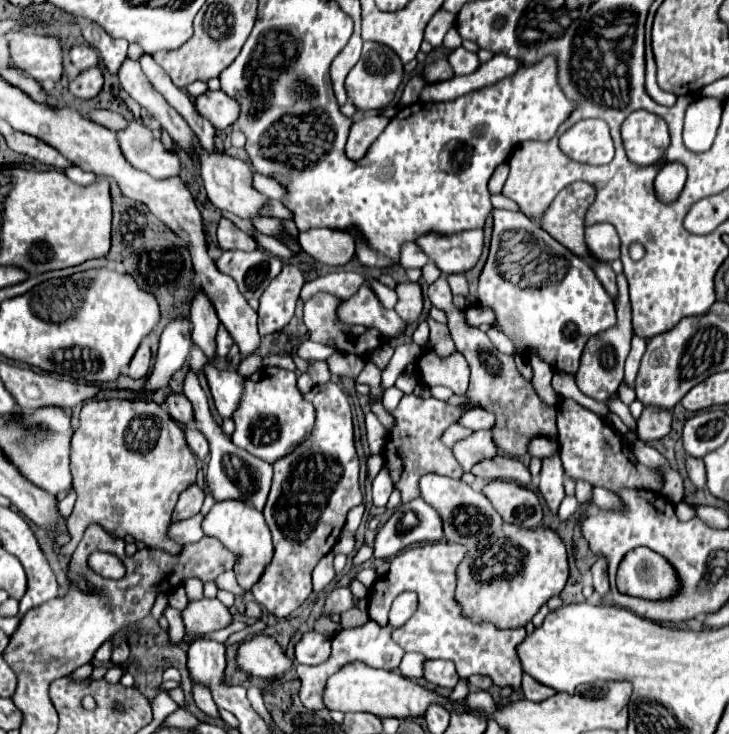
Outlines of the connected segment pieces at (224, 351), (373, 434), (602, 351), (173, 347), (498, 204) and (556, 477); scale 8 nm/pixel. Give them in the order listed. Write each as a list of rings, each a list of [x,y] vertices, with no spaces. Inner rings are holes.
[[[221,324],[219,330],[217,330],[217,356],[219,356],[219,358],[227,356],[229,350],[231,350],[231,346],[233,346],[233,338],[231,338],[231,334],[227,332],[227,328]]]
[[[372,412],[365,415],[365,426],[371,454],[381,453],[387,441],[387,431]]]
[[[625,274],[617,276],[617,298],[615,298],[615,306],[617,306],[617,324],[613,328],[607,328],[595,336],[589,338],[583,356],[581,356],[581,366],[579,372],[575,374],[575,382],[579,386],[579,390],[599,402],[605,402],[623,382],[623,364],[625,358],[629,354],[631,348],[631,304],[629,304],[629,290],[627,290],[627,278]]]
[[[175,320],[175,324],[169,324],[159,340],[159,350],[155,356],[153,370],[143,384],[143,394],[149,396],[155,390],[167,388],[173,374],[185,364],[191,350],[191,328],[187,320]]]
[[[503,194],[491,196],[491,202],[493,202],[493,208],[505,208],[505,210],[515,210],[515,212],[519,212],[519,206],[517,206],[511,198],[507,198],[507,196],[503,196]]]
[[[553,454],[553,456],[543,458],[539,490],[545,496],[545,500],[547,500],[547,504],[549,504],[549,508],[551,508],[553,514],[557,512],[561,500],[565,498],[563,476],[565,476],[565,470],[563,470],[563,464],[561,464],[559,454]]]

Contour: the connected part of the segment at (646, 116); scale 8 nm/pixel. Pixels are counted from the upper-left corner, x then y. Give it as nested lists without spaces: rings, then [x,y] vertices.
[[[647,110],[629,114],[621,126],[621,136],[627,156],[639,166],[655,164],[669,146],[667,124]]]

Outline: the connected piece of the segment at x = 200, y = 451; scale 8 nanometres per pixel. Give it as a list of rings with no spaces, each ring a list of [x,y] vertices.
[[[187,428],[185,436],[187,436],[189,448],[197,454],[197,458],[199,458],[199,460],[205,460],[207,454],[209,454],[209,444],[207,444],[205,436],[203,436],[201,432],[197,432],[197,430],[191,430],[191,428]]]

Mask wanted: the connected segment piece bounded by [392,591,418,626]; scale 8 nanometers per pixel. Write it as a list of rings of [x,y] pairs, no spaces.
[[[412,591],[404,592],[397,596],[393,601],[392,607],[396,607],[396,611],[400,611],[400,626],[406,623],[406,621],[414,614],[418,606],[417,594]]]

